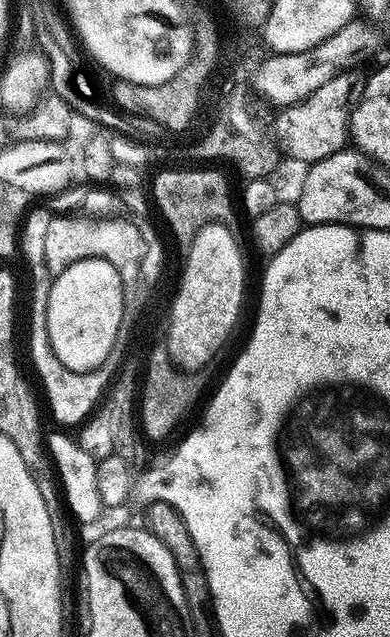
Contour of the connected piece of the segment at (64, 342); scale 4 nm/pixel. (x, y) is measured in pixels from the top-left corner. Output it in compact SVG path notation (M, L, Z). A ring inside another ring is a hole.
M87 258L70 264L63 272L55 275L50 287L49 304L46 308L46 324L49 328L50 344L58 360L74 372L86 373L96 370L109 356L123 321L123 284L118 268L101 258Z

